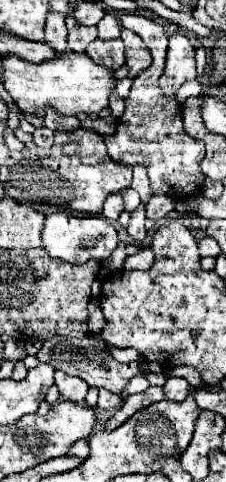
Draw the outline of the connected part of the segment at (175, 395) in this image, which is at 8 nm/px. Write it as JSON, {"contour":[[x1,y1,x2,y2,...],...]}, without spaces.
{"contour":[[169,378,163,390,167,390,167,400,175,402,183,402,191,394,191,386,185,378]]}

